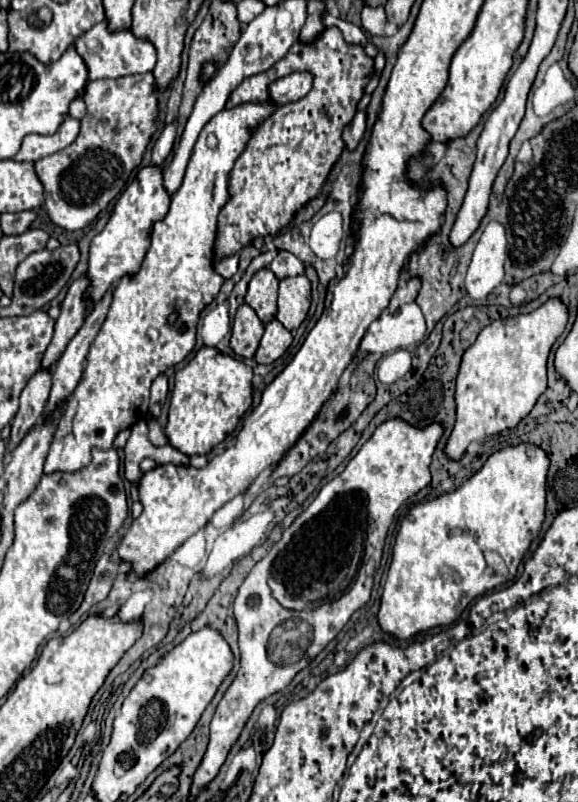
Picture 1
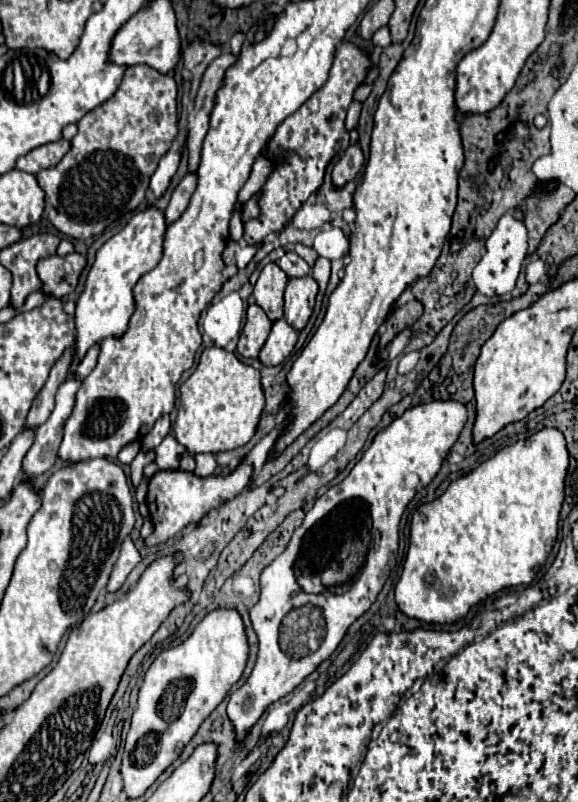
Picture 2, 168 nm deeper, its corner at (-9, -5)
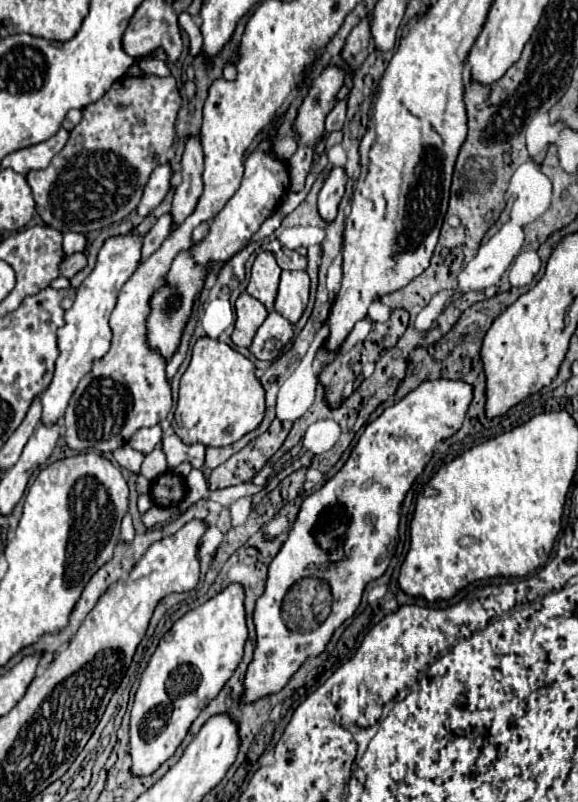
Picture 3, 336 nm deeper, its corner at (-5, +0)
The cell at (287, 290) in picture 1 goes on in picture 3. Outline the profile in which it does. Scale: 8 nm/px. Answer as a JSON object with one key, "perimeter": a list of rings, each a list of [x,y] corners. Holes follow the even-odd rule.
{"perimeter":[[[283,271],[279,293],[275,299],[275,311],[287,321],[297,323],[307,307],[309,299],[309,275],[305,271]]]}

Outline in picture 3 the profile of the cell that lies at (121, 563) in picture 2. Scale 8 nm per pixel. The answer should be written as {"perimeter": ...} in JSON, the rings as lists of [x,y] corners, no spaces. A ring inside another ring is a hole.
{"perimeter":[[[127,513],[127,515],[123,517],[123,523],[121,523],[121,541],[131,543],[131,541],[133,541],[133,535],[135,535],[135,529],[133,529],[133,525],[131,525],[131,515]]]}

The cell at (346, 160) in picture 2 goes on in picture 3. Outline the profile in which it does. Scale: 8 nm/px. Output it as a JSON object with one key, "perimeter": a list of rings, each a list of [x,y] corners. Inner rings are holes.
{"perimeter":[[[335,167],[319,193],[317,207],[319,207],[319,215],[325,223],[331,223],[337,217],[337,209],[339,209],[343,193],[345,193],[345,181],[347,181],[345,171],[341,167]]]}

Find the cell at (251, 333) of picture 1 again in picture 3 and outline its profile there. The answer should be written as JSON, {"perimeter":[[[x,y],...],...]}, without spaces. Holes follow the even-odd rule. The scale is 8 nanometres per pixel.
{"perimeter":[[[241,293],[235,301],[235,331],[231,335],[237,347],[249,347],[257,329],[267,319],[267,309],[261,301],[251,297],[249,293]]]}

